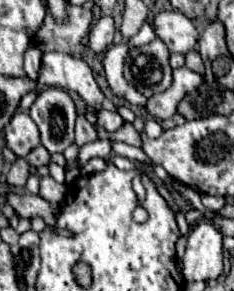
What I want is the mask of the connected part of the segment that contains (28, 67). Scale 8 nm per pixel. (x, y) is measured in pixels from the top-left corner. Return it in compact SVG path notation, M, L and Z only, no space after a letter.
M30 44L24 52L24 72L34 80L40 68L40 60L42 60L42 52L36 48L36 44Z

